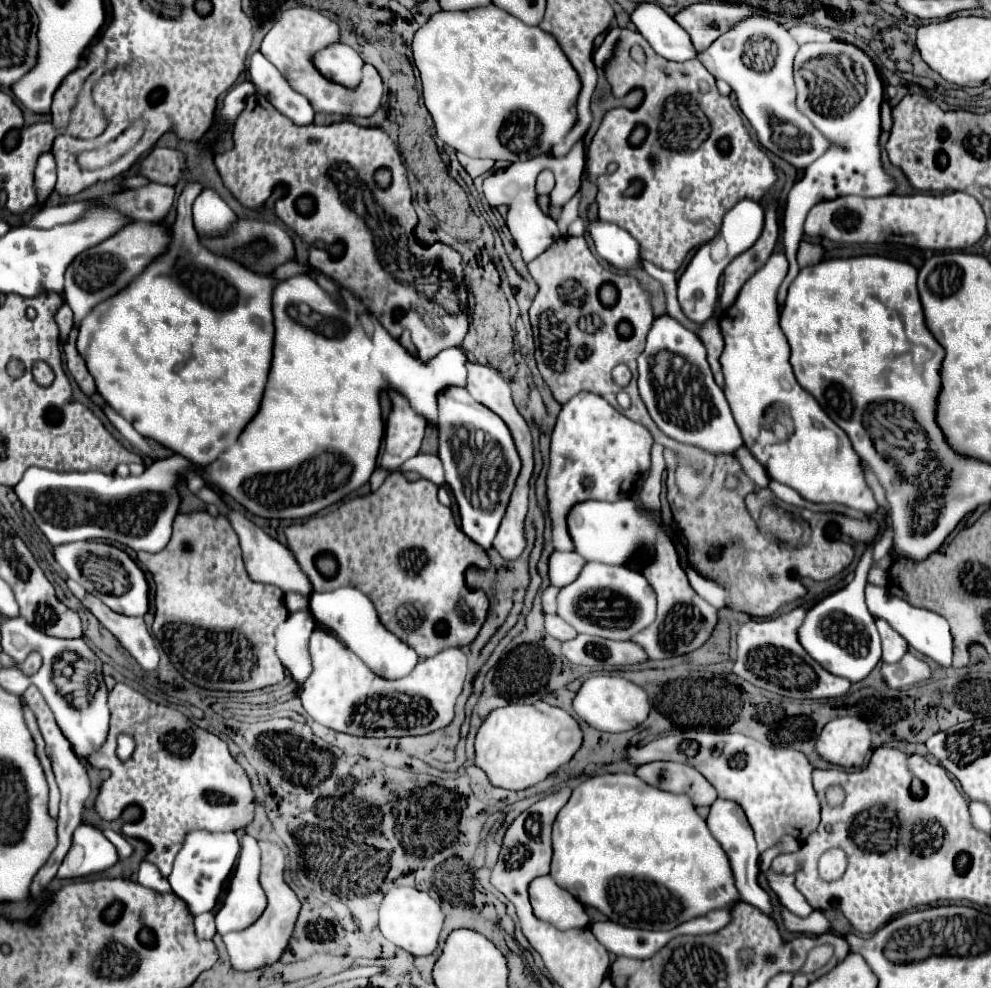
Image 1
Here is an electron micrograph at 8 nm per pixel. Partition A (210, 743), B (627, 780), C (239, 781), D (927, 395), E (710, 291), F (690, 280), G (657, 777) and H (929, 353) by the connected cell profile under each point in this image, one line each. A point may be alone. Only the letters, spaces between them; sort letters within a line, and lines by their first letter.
A C
B
D H
E F
G

